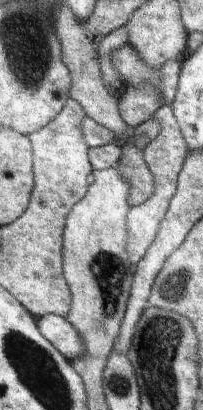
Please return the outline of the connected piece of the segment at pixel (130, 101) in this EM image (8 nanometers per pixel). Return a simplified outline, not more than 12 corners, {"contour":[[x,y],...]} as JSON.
{"contour":[[150,83],[127,87],[118,98],[129,128],[151,119],[161,104]]}

